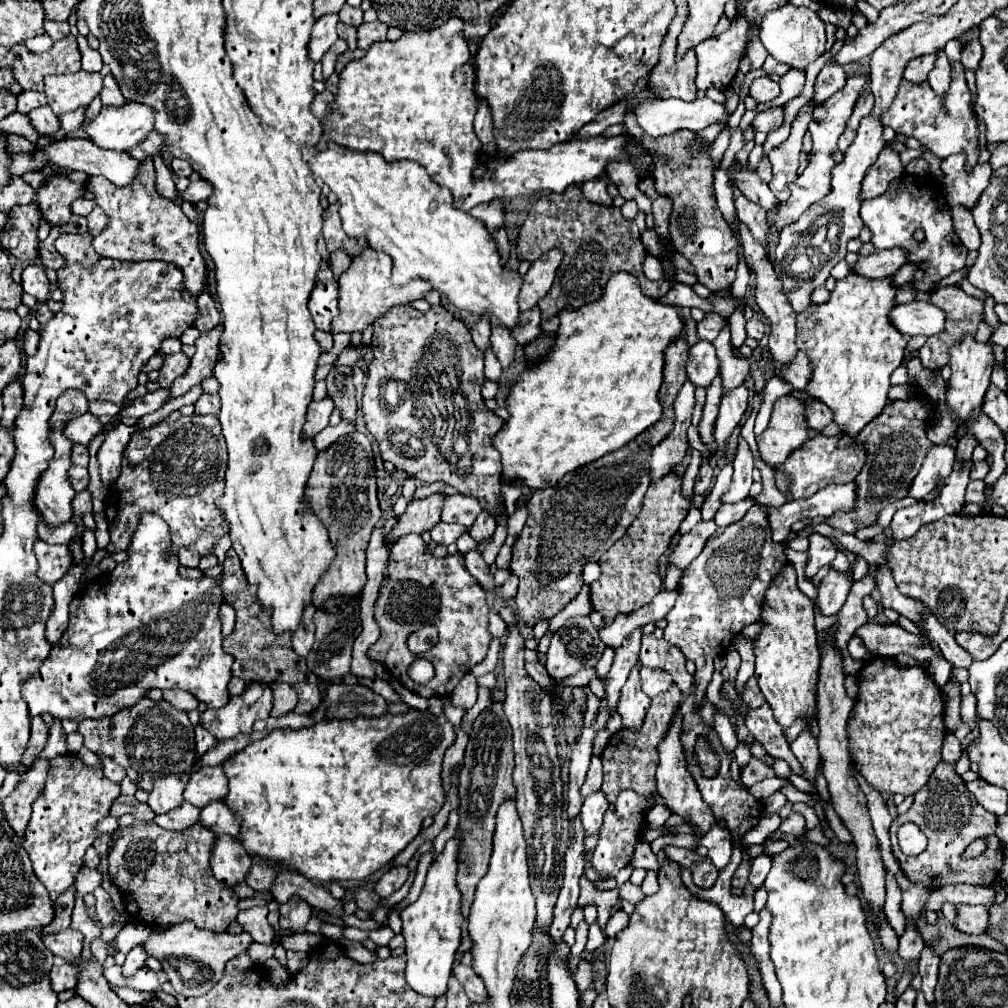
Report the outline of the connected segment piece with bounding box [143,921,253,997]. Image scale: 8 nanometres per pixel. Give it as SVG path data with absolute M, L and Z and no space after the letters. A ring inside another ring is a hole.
M183 921L173 927L169 927L163 933L151 933L147 941L143 943L143 949L149 957L155 957L161 961L163 971L169 975L171 985L177 993L183 997L199 997L205 995L223 975L225 963L233 957L237 957L241 951L247 951L247 947L253 943L249 933L213 933L199 929L193 921Z

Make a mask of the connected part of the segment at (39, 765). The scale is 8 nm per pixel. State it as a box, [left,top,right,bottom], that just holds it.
[3,759,49,835]

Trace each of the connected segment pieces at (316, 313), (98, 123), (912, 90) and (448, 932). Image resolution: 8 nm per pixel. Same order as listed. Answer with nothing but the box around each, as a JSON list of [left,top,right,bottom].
[[309,261,339,333],[81,103,153,151],[885,39,979,167],[401,837,463,997]]

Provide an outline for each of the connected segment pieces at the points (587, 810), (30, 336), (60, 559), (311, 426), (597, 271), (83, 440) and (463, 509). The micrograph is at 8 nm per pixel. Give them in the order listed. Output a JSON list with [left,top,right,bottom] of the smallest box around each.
[[581,791,609,837],[23,329,39,355],[34,539,73,585],[303,399,333,439],[517,187,669,319],[63,413,103,445],[441,493,481,527]]

